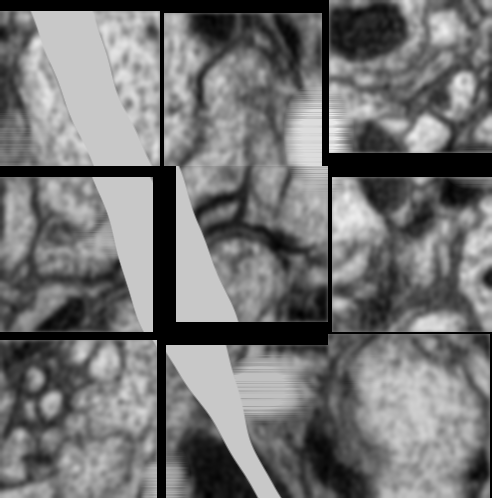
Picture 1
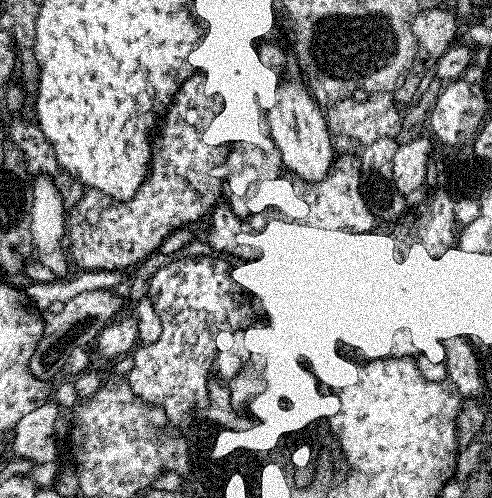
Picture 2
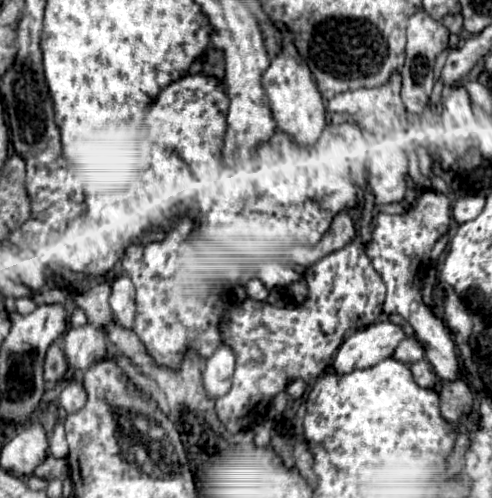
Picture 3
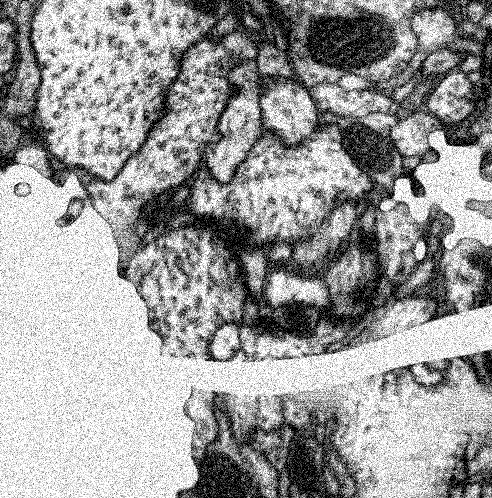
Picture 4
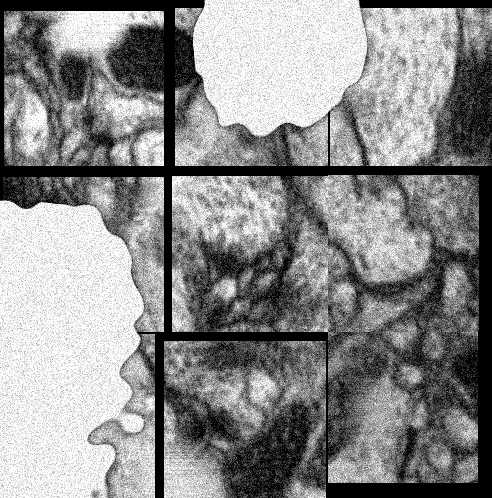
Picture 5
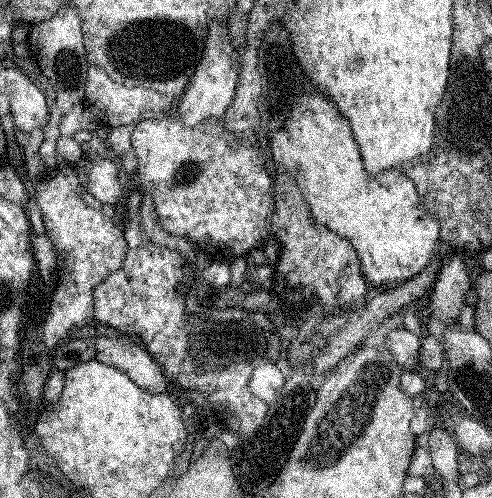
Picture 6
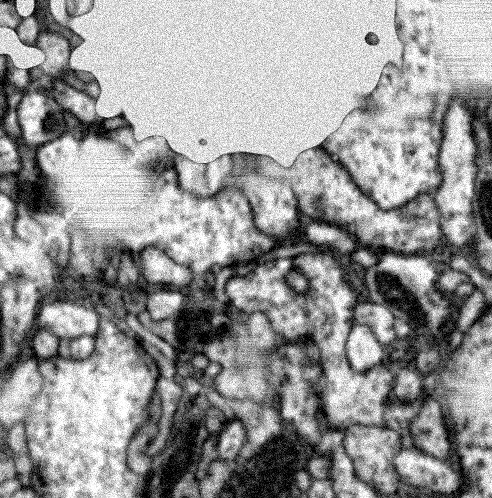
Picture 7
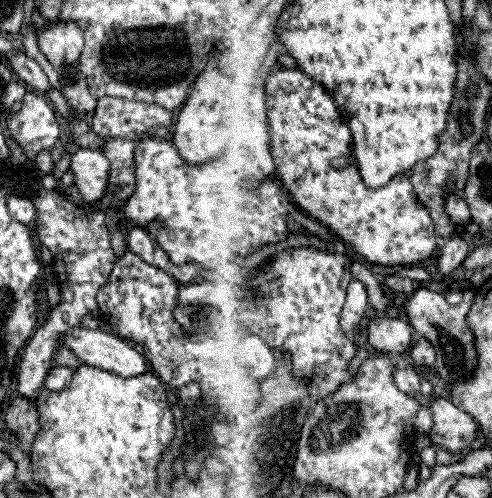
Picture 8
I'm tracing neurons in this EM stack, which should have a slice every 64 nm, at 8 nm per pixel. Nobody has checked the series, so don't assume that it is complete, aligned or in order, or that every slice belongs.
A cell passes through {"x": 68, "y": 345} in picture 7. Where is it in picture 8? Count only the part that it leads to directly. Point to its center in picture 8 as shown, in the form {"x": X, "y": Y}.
{"x": 58, "y": 378}

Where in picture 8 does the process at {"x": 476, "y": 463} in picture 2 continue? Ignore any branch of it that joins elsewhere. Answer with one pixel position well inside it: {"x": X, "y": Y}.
{"x": 24, "y": 466}

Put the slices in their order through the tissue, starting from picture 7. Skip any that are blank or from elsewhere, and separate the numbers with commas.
7, 1, 4, 2, 8, 3, 5, 6

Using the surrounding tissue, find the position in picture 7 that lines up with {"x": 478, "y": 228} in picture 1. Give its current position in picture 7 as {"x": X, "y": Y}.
{"x": 11, "y": 231}

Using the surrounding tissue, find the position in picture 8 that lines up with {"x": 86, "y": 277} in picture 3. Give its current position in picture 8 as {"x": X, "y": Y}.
{"x": 394, "y": 273}

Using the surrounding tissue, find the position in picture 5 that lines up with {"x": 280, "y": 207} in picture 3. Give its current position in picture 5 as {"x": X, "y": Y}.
{"x": 216, "y": 207}

